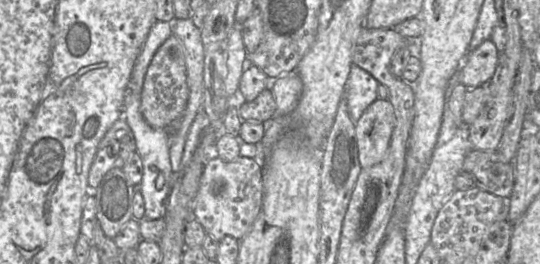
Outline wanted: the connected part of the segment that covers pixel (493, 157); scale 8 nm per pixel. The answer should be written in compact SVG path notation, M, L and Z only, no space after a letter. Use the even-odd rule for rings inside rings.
M471 150L465 157L463 171L472 175L476 187L510 198L515 181L514 164L500 161L497 150Z

